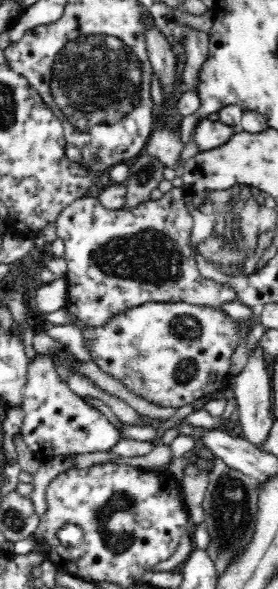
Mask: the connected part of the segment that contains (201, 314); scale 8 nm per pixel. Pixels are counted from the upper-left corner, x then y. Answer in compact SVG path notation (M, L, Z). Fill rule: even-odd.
M185 302L176 304L148 303L128 309L124 314L112 317L106 325L94 327L83 325L64 308L48 313L47 321L56 325L76 323L84 336L84 348L90 352L92 361L100 369L121 381L130 391L149 402L162 407L184 407L204 395L210 395L228 383L232 355L238 347L238 321L224 311L214 307L193 305Z

